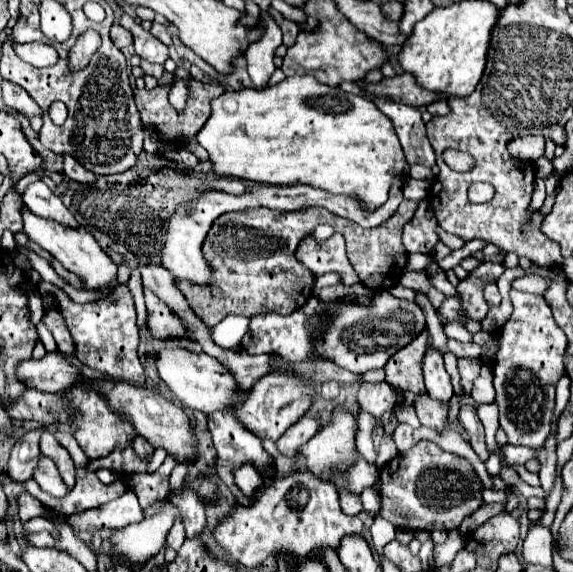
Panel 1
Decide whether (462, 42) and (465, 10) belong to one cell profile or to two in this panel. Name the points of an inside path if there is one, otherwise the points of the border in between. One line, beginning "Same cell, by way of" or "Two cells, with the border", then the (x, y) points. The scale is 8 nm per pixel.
Same cell, by way of (461, 26)

